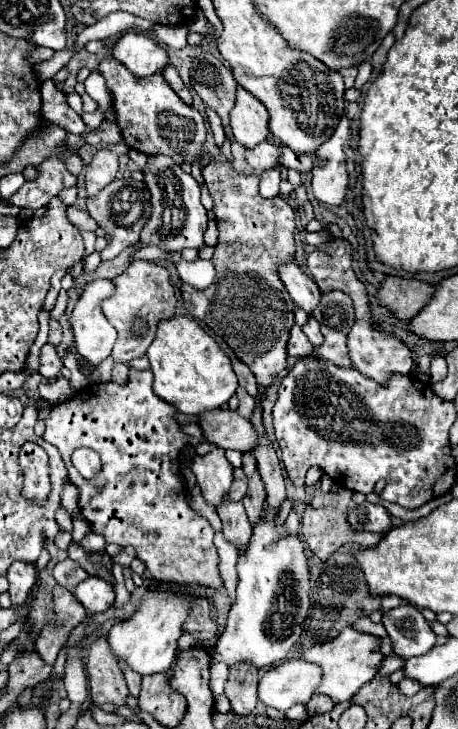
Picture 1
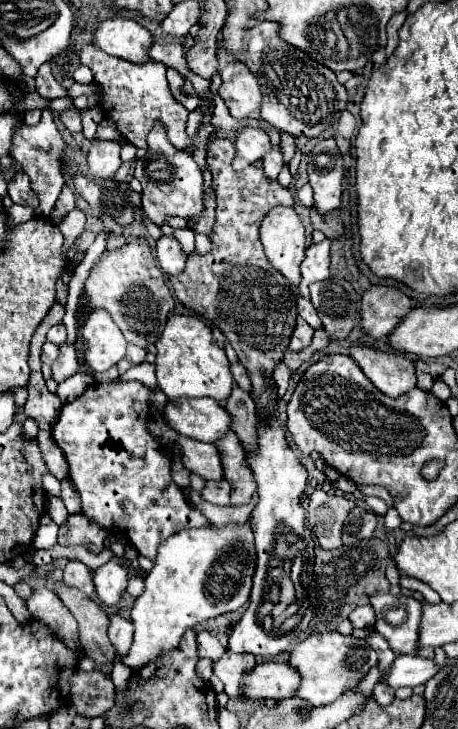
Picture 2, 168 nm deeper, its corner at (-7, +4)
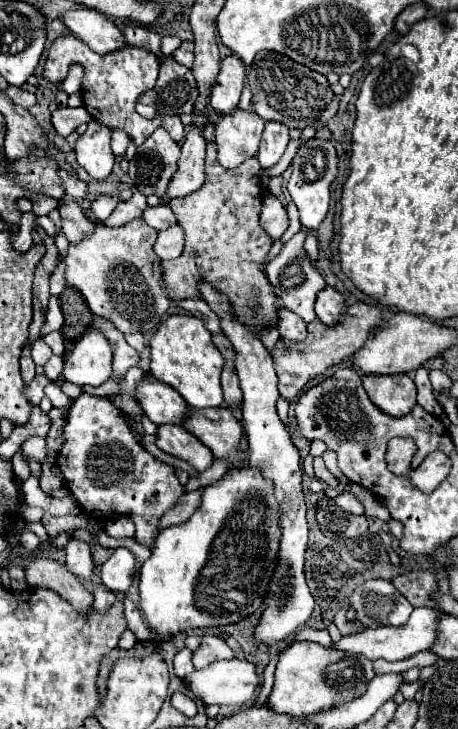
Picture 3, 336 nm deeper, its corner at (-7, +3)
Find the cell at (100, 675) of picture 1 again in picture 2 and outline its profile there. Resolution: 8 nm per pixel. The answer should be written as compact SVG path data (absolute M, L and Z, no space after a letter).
M60 585L54 587L54 593L60 597L60 601L68 607L68 611L78 621L78 637L88 657L92 657L98 665L102 665L102 673L110 675L112 665L110 659L114 659L114 645L108 639L108 615L98 605L98 601L86 597L82 591Z

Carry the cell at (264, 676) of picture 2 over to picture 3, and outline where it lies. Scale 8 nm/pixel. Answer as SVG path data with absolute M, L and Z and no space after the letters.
M222 660L222 662L214 662L204 670L194 670L192 674L188 674L184 678L184 684L194 692L194 696L198 700L202 700L204 704L218 704L218 706L246 706L254 694L256 688L260 684L258 680L258 672L256 666L248 660Z

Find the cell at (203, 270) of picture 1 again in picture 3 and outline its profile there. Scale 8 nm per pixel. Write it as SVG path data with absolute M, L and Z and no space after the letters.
M160 204L158 208L148 206L144 212L144 220L156 230L168 230L170 226L176 226L176 216L168 204Z

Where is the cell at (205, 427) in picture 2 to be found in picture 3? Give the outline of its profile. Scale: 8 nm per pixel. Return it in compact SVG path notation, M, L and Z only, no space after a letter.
M142 378L142 382L138 384L138 390L136 390L136 400L142 406L144 414L158 426L184 424L188 418L190 408L186 404L186 400L182 400L182 396L174 388L162 384L154 378L150 378L150 380Z

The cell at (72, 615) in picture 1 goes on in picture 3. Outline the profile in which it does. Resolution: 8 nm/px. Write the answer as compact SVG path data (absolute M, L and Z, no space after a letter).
M70 538L70 542L66 544L66 568L70 568L70 572L84 582L92 580L94 562L90 546L86 542Z

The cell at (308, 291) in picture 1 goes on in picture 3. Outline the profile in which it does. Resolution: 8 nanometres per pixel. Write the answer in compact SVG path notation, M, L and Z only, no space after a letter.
M264 198L262 214L260 214L260 226L272 240L282 238L282 234L288 228L288 214L286 214L286 208L282 206L280 200Z

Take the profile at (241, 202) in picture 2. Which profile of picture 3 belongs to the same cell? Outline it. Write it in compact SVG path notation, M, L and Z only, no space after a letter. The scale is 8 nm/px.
M208 142L206 182L190 196L168 202L186 236L184 254L176 260L162 262L162 278L170 300L178 304L194 296L200 298L198 284L206 282L230 300L232 314L256 336L264 330L278 328L280 312L278 298L270 288L270 280L266 280L266 256L272 242L258 224L264 200L260 174L262 166L258 158L248 158L234 170L222 168L218 164L218 148L214 148L214 142Z

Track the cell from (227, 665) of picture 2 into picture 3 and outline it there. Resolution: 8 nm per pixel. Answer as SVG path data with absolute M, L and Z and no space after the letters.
M204 636L202 646L194 652L194 668L206 668L206 664L218 662L218 660L232 660L234 650L218 636Z

